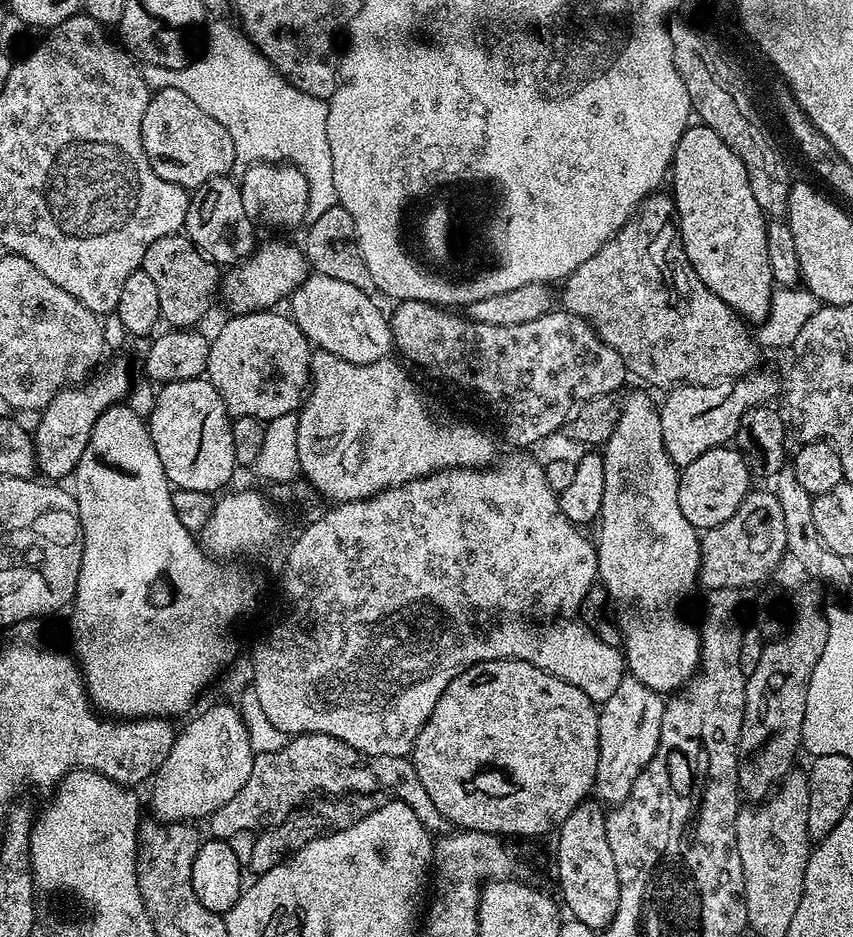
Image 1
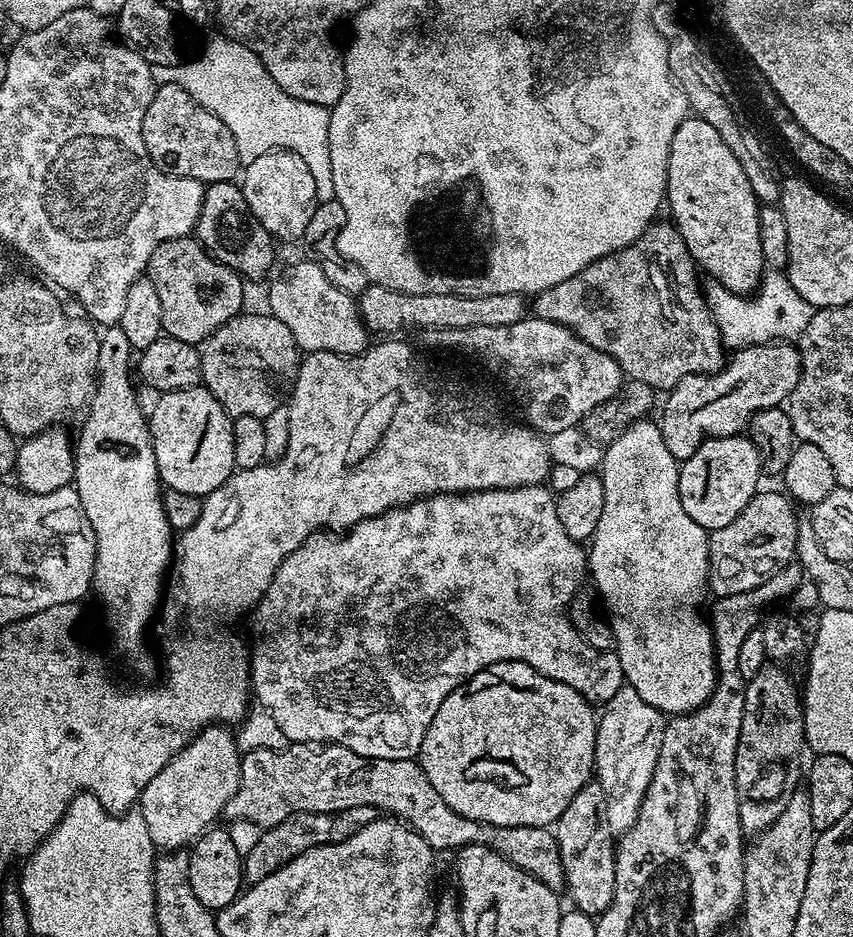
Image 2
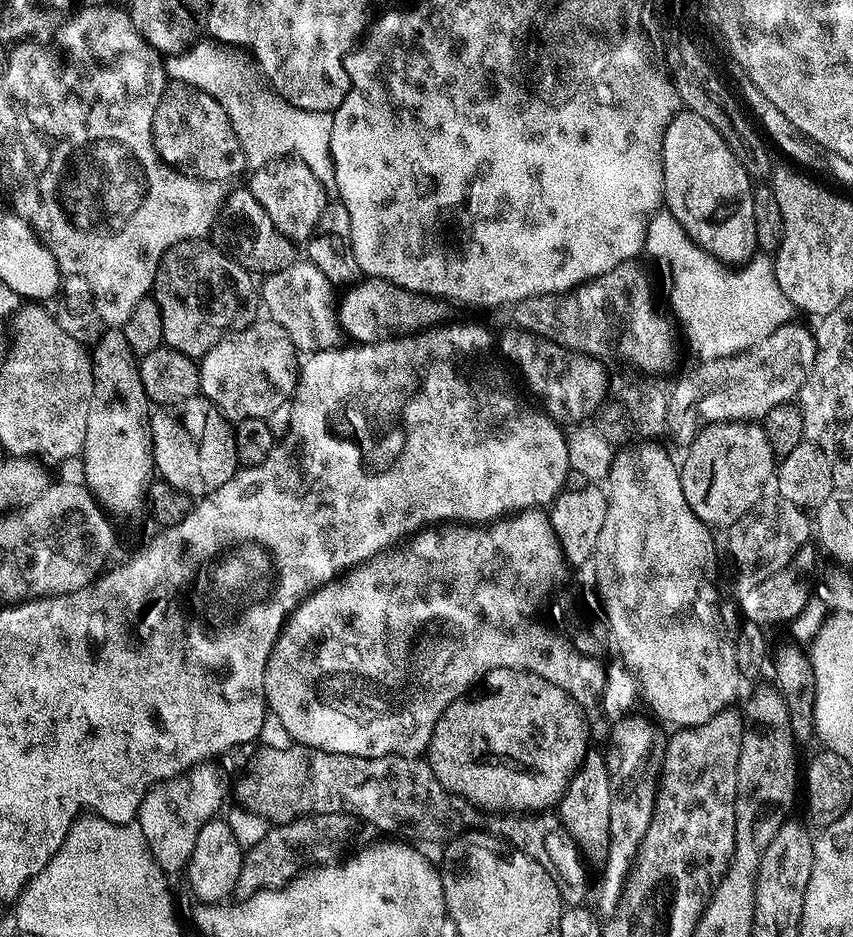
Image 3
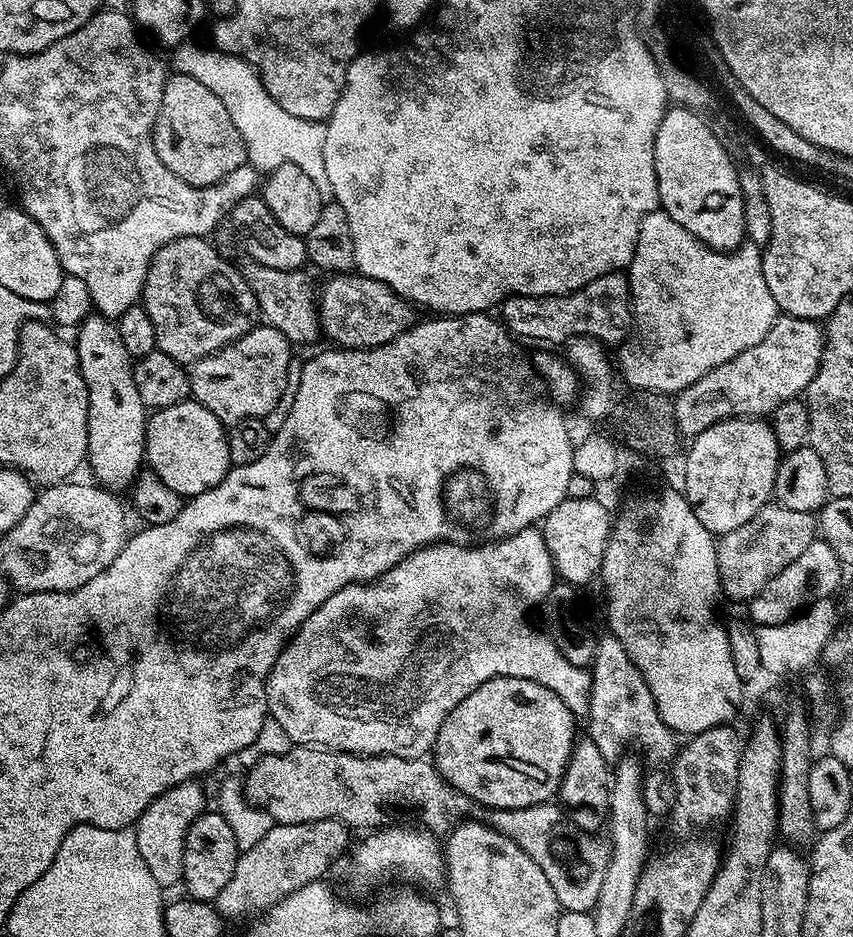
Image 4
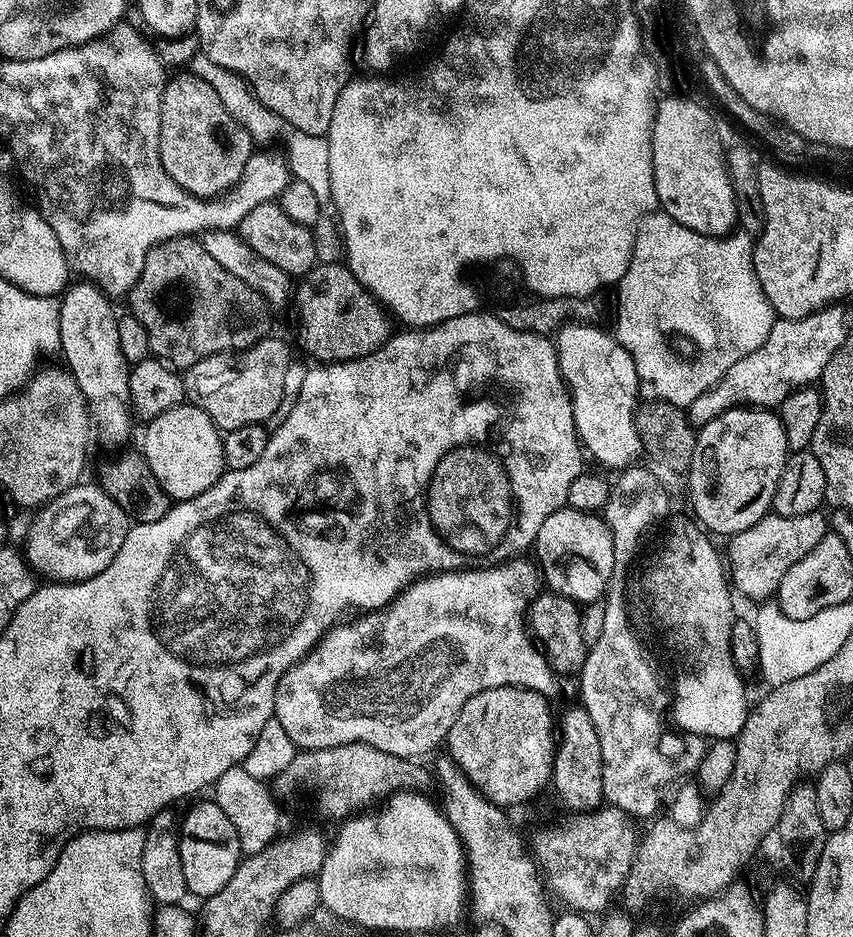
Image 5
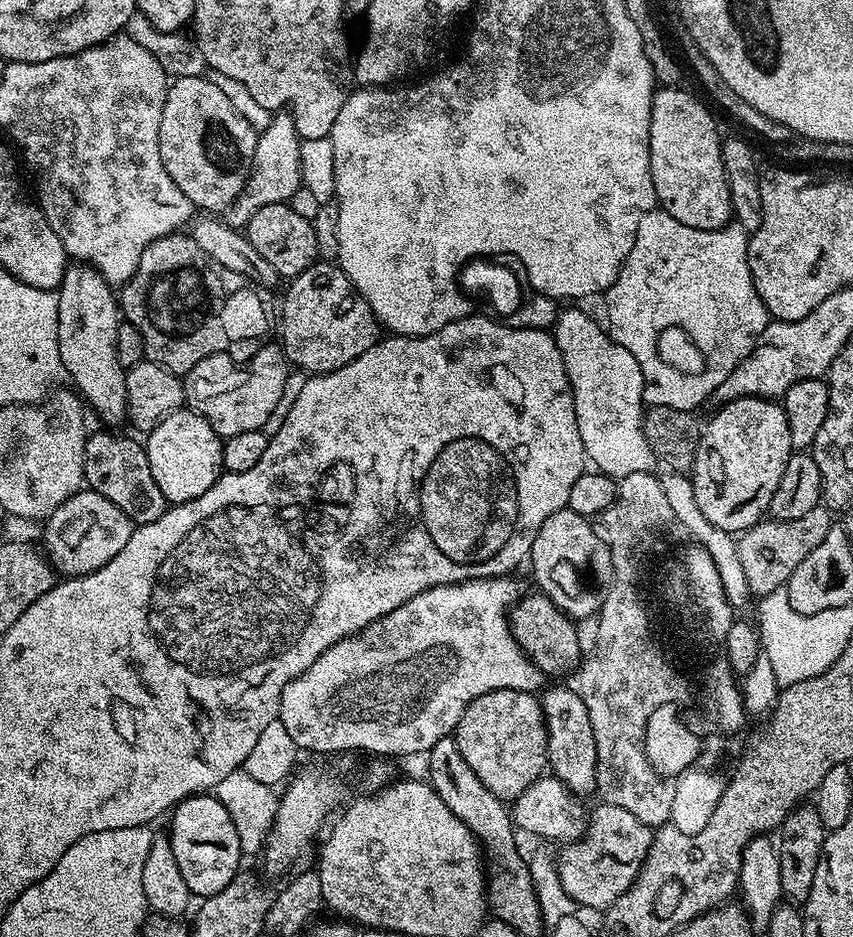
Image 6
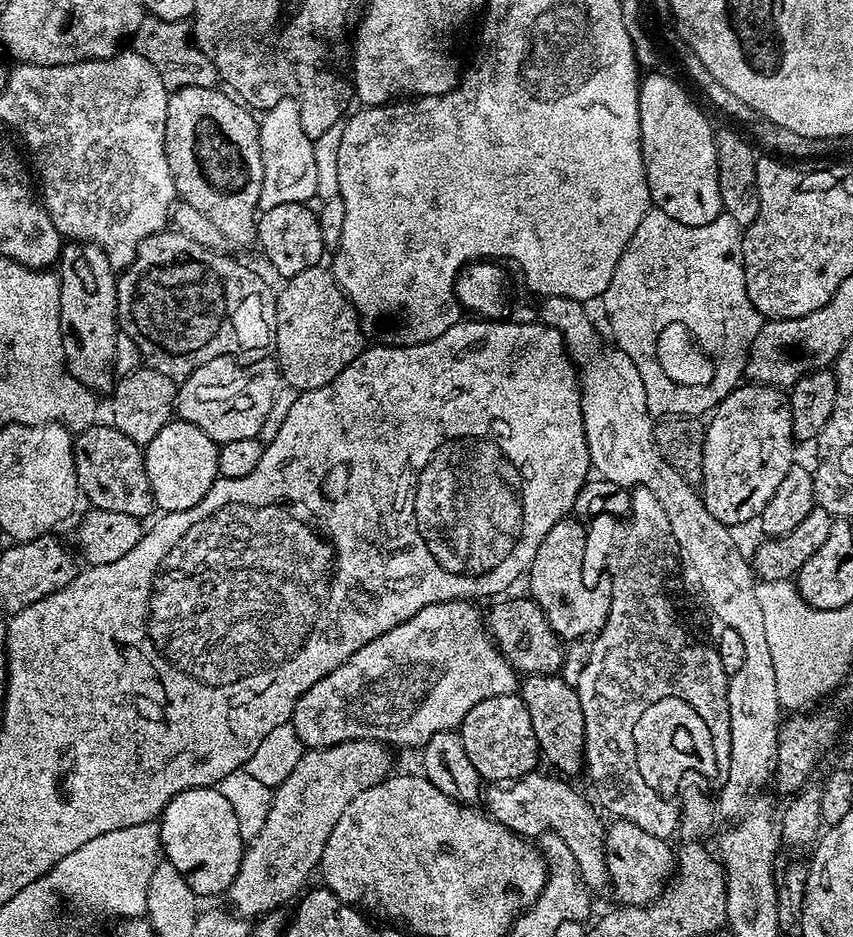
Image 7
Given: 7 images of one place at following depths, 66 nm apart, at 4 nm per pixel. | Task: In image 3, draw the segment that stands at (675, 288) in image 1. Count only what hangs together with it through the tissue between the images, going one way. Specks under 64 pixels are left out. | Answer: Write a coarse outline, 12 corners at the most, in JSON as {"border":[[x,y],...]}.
{"border":[[636,260],[511,305],[511,323],[640,372],[676,332]]}

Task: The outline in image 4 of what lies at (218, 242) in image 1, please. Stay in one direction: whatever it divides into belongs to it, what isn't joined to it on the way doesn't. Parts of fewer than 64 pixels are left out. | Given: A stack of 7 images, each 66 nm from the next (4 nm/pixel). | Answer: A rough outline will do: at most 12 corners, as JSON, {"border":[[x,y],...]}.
{"border":[[259,195],[220,222],[253,264],[305,267],[303,235],[283,229]]}

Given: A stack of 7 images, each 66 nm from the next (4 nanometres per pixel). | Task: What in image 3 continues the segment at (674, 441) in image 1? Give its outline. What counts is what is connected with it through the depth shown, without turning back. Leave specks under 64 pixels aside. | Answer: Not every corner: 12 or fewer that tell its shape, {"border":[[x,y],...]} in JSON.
{"border":[[783,324],[697,363],[668,392],[681,446],[706,424],[760,422],[795,401],[816,339]]}

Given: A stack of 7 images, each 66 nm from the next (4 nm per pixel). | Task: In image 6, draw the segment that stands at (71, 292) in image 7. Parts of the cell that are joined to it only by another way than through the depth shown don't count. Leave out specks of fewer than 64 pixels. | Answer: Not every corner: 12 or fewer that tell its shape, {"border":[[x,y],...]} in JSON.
{"border":[[87,264],[64,269],[58,354],[75,391],[126,420],[113,285]]}

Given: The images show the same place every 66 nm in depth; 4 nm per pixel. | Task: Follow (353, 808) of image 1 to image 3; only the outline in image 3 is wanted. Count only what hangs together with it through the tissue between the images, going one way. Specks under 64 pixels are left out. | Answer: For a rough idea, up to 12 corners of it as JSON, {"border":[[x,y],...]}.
{"border":[[301,816],[245,851],[235,895],[335,861],[357,817]]}

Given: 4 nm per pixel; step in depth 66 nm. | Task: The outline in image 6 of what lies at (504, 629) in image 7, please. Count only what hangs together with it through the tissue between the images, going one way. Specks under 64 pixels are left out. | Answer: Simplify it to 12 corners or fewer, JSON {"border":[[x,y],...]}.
{"border":[[521,595],[508,627],[545,677],[582,663],[573,617]]}

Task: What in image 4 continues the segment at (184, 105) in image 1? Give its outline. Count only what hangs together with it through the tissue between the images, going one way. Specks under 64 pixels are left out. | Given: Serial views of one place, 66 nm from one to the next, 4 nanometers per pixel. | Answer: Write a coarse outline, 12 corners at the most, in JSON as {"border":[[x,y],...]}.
{"border":[[181,72],[164,81],[152,141],[196,188],[246,163],[222,98]]}

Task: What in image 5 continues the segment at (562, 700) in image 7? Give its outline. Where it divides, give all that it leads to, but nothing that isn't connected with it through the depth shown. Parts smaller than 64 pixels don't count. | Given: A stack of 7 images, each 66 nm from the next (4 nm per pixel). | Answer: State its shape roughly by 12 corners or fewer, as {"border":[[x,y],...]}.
{"border":[[590,714],[558,720],[551,787],[568,810],[605,803]]}

